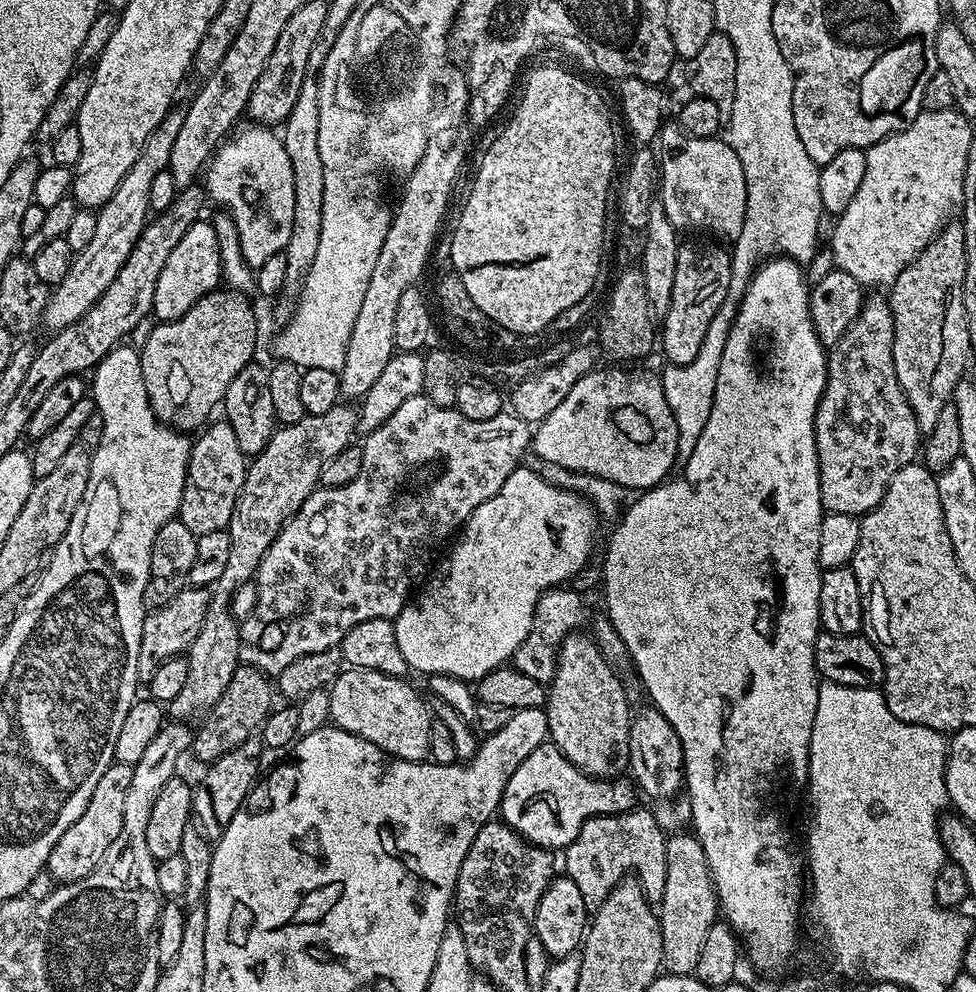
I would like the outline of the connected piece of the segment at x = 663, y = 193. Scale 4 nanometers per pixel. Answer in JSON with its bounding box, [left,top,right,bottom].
[658,122,746,242]

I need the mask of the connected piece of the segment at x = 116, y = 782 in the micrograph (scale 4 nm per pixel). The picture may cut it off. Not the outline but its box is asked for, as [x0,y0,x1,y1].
[46,762,131,885]

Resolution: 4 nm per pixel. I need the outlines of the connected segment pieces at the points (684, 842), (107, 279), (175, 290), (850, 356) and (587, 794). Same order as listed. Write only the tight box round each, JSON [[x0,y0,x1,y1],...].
[[658,834,718,976],[43,110,184,333],[151,219,224,321],[816,294,922,518],[498,742,638,850]]

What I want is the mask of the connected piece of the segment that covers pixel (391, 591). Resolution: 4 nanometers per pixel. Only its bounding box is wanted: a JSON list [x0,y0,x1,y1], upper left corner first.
[240,394,533,674]

